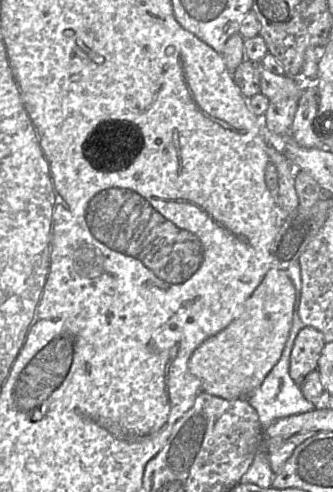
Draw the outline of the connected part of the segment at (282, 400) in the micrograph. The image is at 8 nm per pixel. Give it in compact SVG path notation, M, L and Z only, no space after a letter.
M298 260L291 264L286 269L286 272L292 280L296 291L295 304L293 308L293 322L289 333L289 337L286 341L284 350L279 361L265 377L262 384L247 398L239 398L247 399L250 405L257 411L262 431L264 431L269 425L271 425L274 421L280 418L284 418L294 414L302 414L315 409L314 405L303 396L300 386L296 384L289 375L290 354L293 348L293 344L297 334L304 327L304 324L301 321L298 314L302 285L301 269Z

